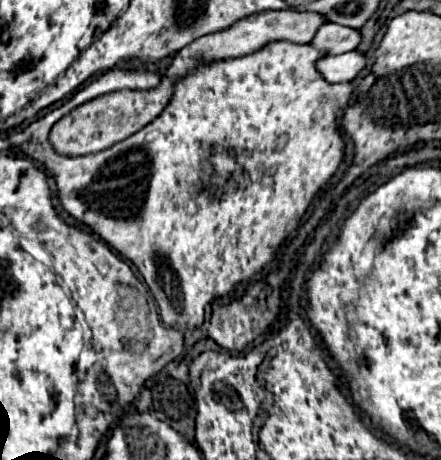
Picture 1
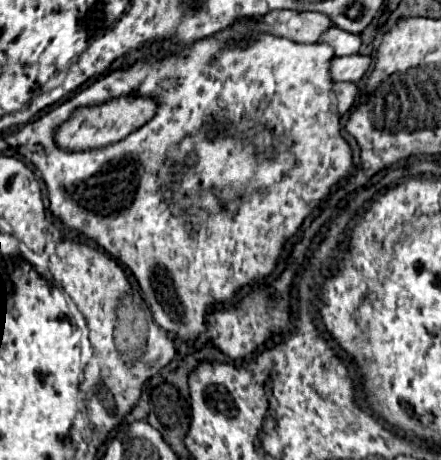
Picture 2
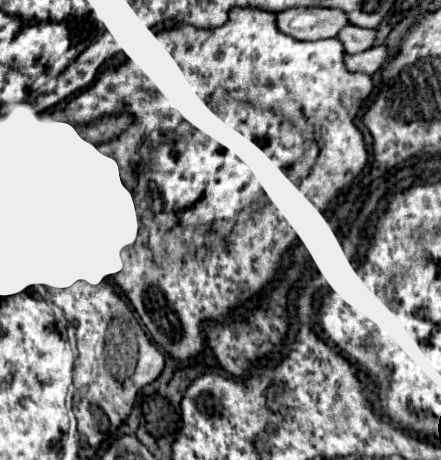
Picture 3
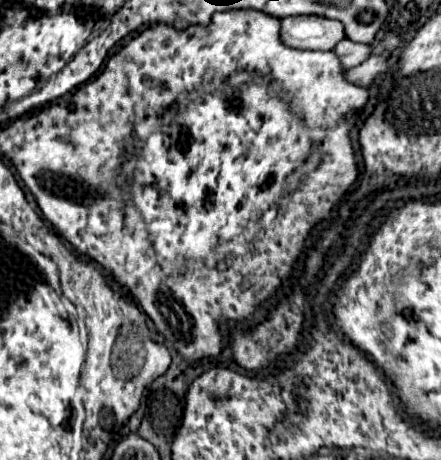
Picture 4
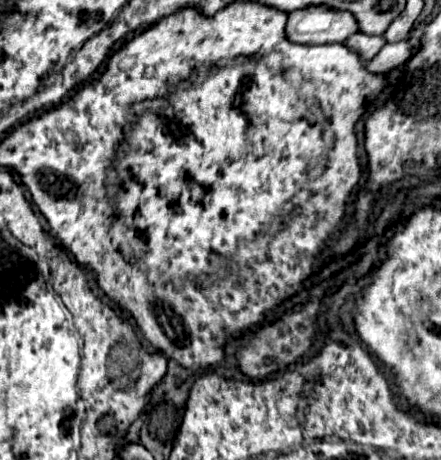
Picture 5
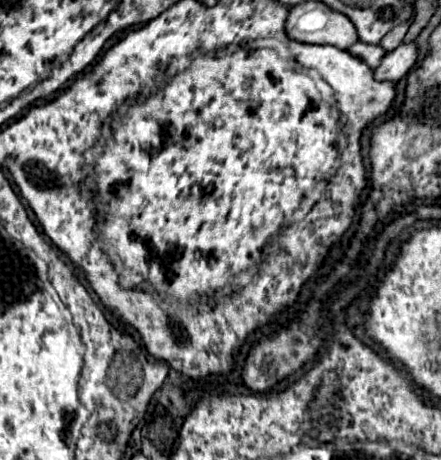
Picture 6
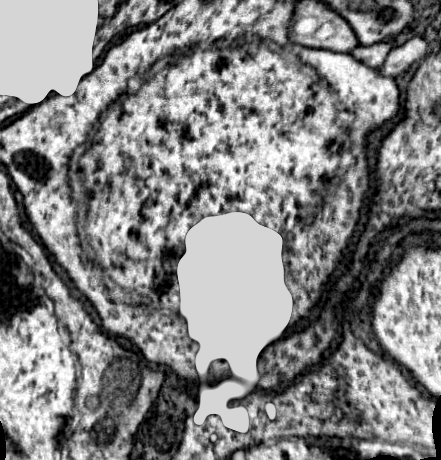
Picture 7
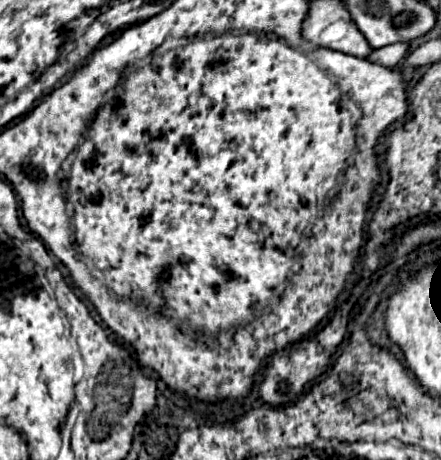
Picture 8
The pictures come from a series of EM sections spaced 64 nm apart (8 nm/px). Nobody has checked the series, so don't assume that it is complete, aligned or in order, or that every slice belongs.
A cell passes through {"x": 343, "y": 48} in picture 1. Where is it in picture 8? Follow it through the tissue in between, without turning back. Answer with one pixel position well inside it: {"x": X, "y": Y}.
{"x": 390, "y": 58}

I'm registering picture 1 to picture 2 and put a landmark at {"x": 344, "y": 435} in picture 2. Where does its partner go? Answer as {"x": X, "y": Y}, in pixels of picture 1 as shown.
{"x": 343, "y": 434}

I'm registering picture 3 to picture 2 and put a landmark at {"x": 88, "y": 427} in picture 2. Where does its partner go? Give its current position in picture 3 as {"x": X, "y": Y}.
{"x": 79, "y": 435}

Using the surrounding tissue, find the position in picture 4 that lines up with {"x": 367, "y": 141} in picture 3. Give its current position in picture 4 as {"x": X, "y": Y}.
{"x": 355, "y": 153}

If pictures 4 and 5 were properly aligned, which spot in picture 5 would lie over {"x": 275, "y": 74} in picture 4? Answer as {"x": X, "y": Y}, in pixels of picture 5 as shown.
{"x": 276, "y": 70}

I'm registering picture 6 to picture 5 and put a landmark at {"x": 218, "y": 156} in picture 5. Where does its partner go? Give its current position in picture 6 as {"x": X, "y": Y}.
{"x": 223, "y": 153}

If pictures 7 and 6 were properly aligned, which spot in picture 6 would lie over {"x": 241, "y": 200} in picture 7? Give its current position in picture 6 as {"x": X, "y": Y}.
{"x": 244, "y": 198}

